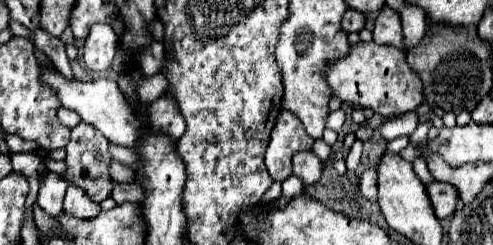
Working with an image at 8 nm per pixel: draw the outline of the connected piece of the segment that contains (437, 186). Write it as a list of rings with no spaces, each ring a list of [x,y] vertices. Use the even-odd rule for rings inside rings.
[[[431,183],[427,185],[427,193],[431,197],[431,203],[435,205],[435,215],[439,219],[451,217],[455,213],[457,201],[459,201],[459,191],[451,183]]]

